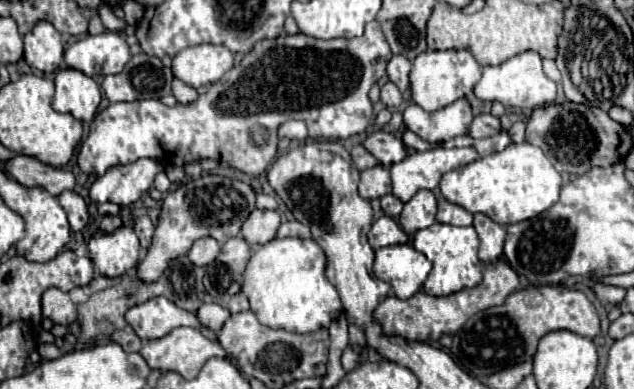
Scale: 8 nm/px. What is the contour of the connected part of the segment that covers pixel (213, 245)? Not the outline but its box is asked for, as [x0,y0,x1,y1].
[187,237,219,267]

